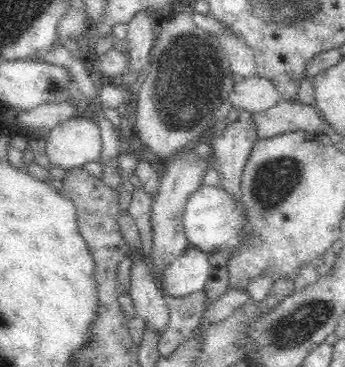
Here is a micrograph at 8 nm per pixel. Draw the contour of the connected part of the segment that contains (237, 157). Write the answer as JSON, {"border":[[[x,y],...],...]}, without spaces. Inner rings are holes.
{"border":[[[233,105],[233,107],[237,108],[237,118],[235,118],[233,122],[229,122],[225,131],[220,136],[217,136],[215,146],[213,146],[213,152],[217,155],[216,170],[223,181],[222,189],[233,194],[233,197],[235,198],[241,198],[240,179],[242,171],[244,170],[246,161],[249,159],[252,149],[257,143],[259,129],[257,129],[257,123],[255,123],[255,113],[242,106]]]}

